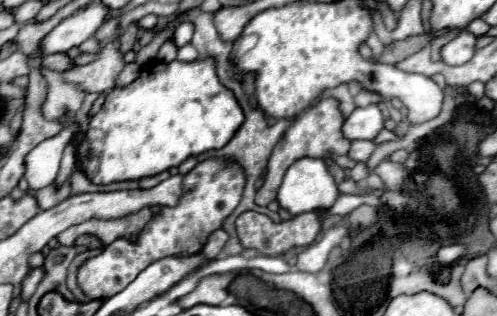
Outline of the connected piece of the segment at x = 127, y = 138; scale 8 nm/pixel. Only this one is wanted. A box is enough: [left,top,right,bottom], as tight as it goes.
[76,60,244,184]

